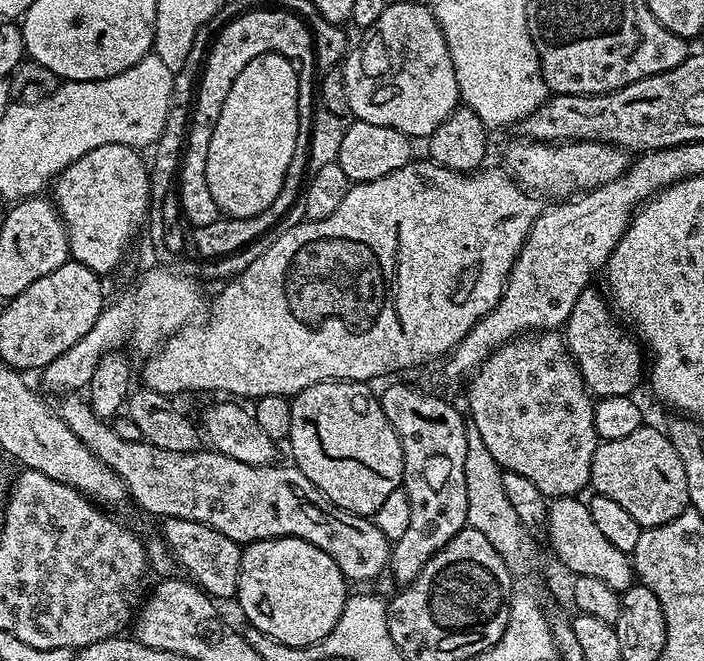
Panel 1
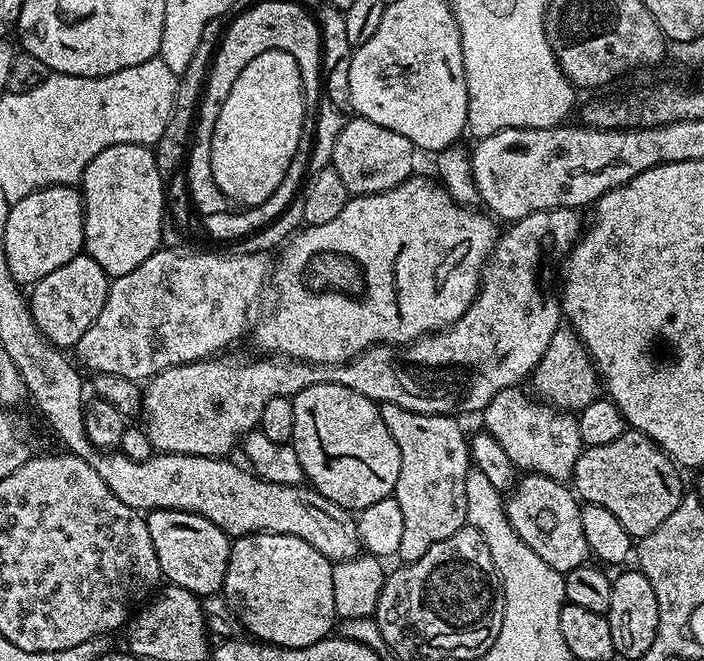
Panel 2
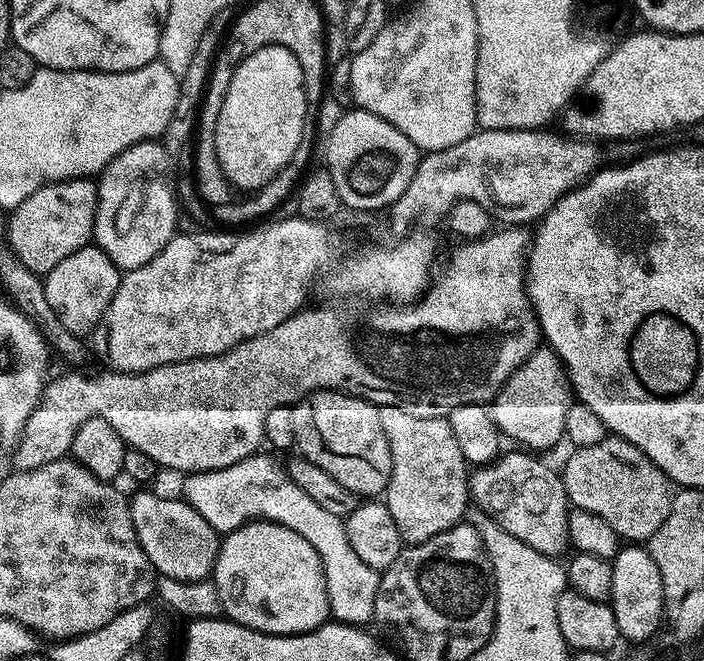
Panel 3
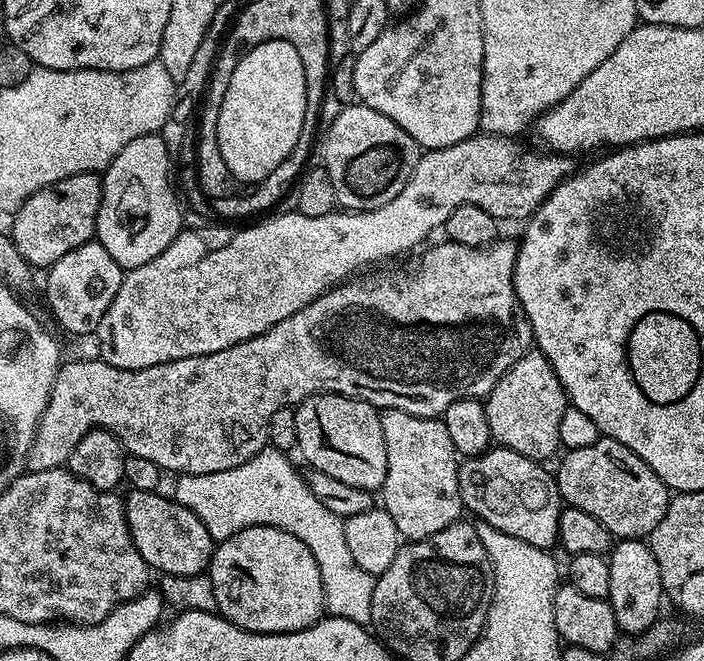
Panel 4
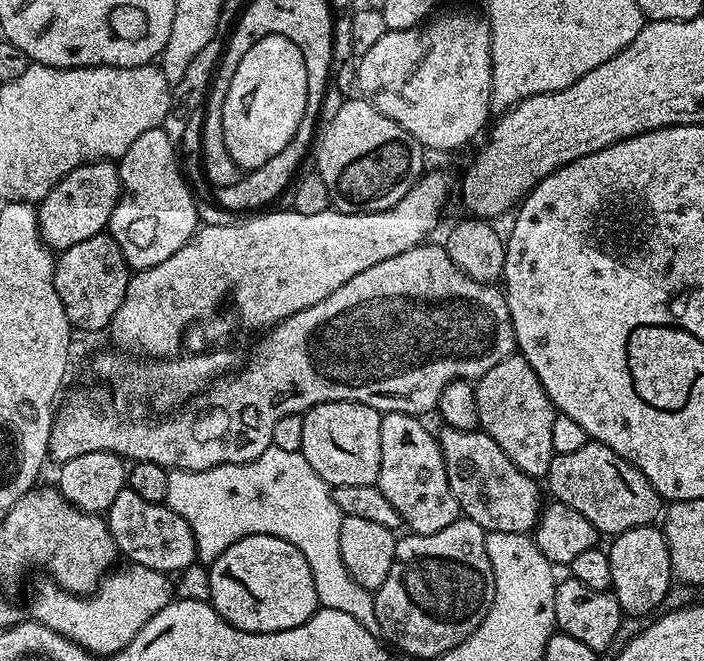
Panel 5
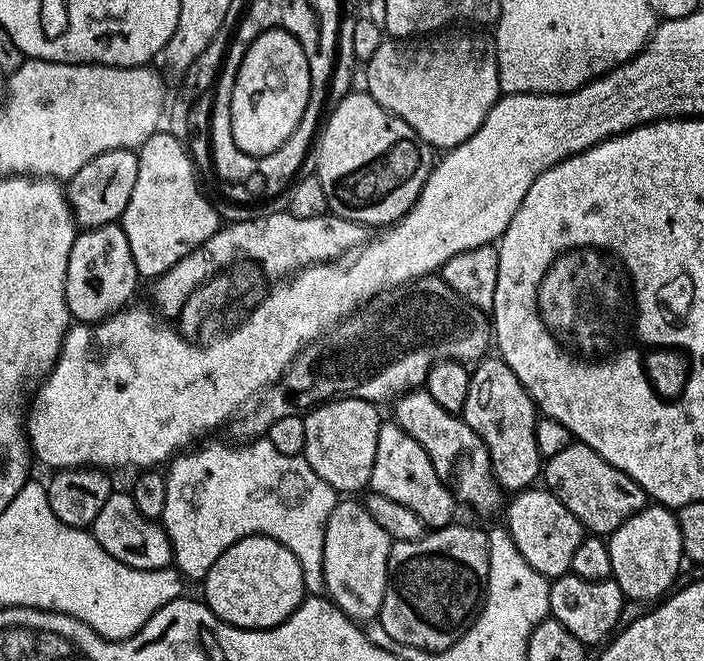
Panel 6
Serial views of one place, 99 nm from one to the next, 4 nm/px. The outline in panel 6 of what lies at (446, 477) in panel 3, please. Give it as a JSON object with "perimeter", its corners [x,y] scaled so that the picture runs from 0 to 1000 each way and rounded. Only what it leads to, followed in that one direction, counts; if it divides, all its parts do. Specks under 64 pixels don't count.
{"perimeter":[[[560,638],[541,640],[537,651],[537,681],[531,681],[526,738],[577,766],[577,772],[588,772],[588,778],[594,778],[594,784],[599,784],[602,793],[614,802],[643,791],[646,781],[642,779],[651,770],[642,740],[628,729],[628,723],[622,723],[622,711],[616,711],[616,699],[605,681],[599,681],[599,675],[594,675],[594,669],[588,669],[588,663],[582,663],[582,657],[577,657],[577,651]]]}

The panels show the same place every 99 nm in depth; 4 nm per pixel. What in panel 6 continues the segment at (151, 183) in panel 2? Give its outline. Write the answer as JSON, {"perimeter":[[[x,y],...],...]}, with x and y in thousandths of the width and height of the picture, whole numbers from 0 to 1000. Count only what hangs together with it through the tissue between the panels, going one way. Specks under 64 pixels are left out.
{"perimeter":[[[223,197],[193,230],[196,239],[196,269],[190,269],[190,289],[185,292],[185,306],[179,306],[179,318],[173,337],[179,348],[179,362],[185,366],[185,384],[190,384],[190,402],[200,421],[220,421],[230,416],[247,396],[253,396],[264,384],[281,378],[287,366],[304,360],[304,354],[315,343],[315,331],[308,321],[308,310],[295,304],[284,292],[284,278],[278,274],[281,256],[267,234],[263,213],[237,197]]]}

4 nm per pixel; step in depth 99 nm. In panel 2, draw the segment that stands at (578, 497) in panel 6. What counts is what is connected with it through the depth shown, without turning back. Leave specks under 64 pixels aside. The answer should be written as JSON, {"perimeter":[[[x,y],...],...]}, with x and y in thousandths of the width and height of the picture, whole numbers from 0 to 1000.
{"perimeter":[[[888,651],[861,675],[831,676],[810,722],[815,743],[830,762],[861,766],[901,814],[935,802],[957,772],[963,772],[974,738],[966,728],[967,710],[922,660]]]}

